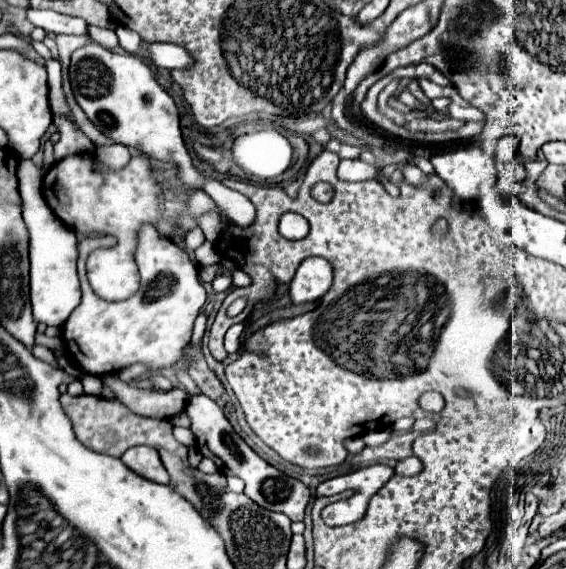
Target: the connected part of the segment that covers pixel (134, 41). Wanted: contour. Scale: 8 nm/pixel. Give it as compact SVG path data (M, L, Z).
M118 26L116 34L118 34L118 40L120 40L120 44L122 44L122 48L126 52L130 52L130 54L138 52L142 40L140 40L140 36L136 32L130 32L130 28L126 28L126 26Z

